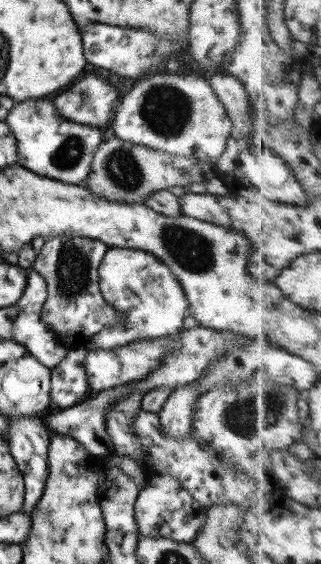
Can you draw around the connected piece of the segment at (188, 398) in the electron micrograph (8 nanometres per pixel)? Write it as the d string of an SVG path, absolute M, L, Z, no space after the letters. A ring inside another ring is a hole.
M195 381L173 390L157 413L161 429L175 437L186 437L191 434L195 404L201 396Z

